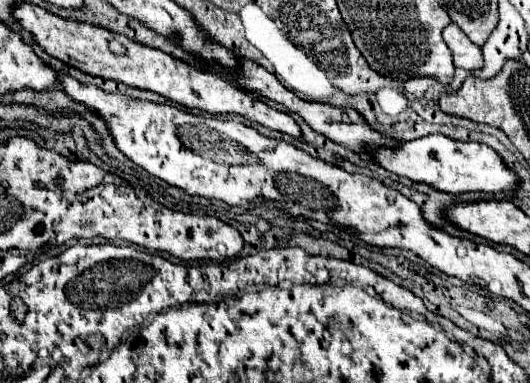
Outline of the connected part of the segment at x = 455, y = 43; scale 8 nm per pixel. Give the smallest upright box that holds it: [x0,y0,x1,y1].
[443,24,483,72]

